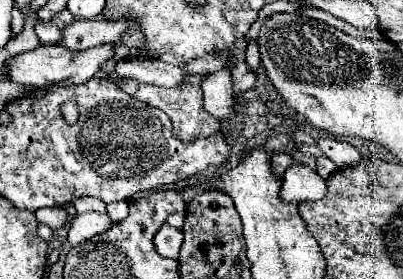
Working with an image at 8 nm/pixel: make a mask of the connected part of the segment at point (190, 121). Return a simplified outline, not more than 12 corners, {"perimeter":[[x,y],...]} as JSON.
{"perimeter":[[201,77],[165,89],[119,79],[135,99],[165,111],[183,141],[215,133]]}

